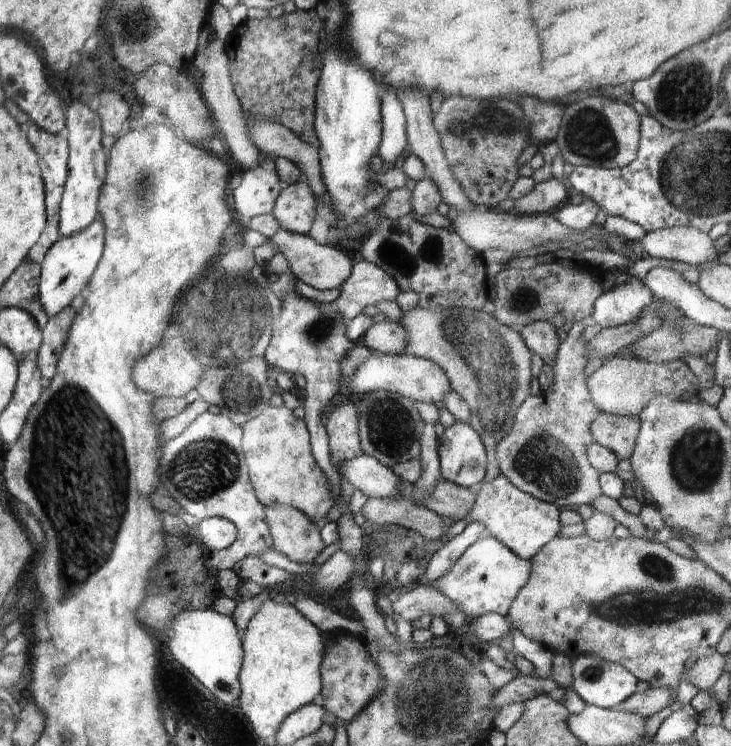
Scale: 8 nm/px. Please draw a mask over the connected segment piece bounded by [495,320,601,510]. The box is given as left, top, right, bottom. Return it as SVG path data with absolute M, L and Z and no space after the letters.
M582 320L572 325L553 360L552 367L555 374L553 385L545 391L541 390L539 395L526 397L515 414L512 430L498 442L495 448L502 475L517 489L541 501L556 505L560 510L590 505L601 494L600 473L589 463L587 457L588 445L594 443L591 424L600 414L590 394L584 373L588 361L585 359L587 342L582 339L582 332L589 322L591 320Z

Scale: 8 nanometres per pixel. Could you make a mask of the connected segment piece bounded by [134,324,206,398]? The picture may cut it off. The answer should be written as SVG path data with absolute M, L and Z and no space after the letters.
M174 324L167 327L164 331L164 340L162 346L158 346L156 350L152 350L152 354L148 354L148 358L140 360L136 364L134 370L134 382L136 386L140 386L140 390L146 390L154 396L170 396L170 398L182 398L186 396L190 390L196 388L196 384L200 382L200 378L204 376L204 366L192 356L190 348L186 346L186 342L182 338L168 338L179 336Z

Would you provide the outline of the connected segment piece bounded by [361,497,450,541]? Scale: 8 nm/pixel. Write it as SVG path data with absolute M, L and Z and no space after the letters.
M410 498L368 499L361 508L366 520L386 528L389 524L398 524L410 530L416 530L426 540L438 540L448 532L448 524L439 514L419 505Z

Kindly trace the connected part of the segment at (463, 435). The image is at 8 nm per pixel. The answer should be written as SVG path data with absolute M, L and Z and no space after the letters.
M456 421L446 429L437 451L442 480L466 488L483 482L486 451L478 433L468 423Z

